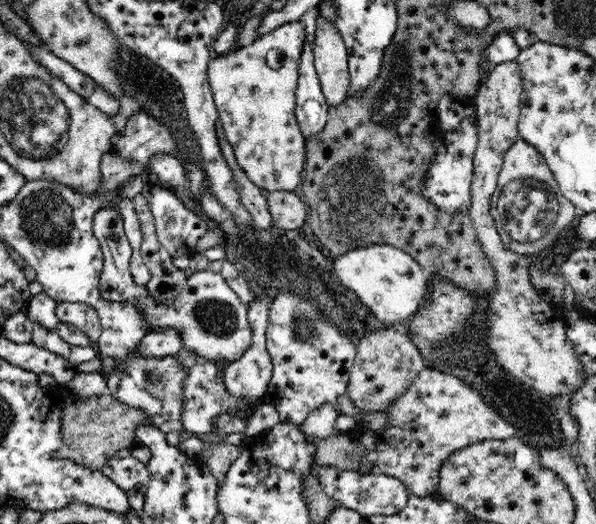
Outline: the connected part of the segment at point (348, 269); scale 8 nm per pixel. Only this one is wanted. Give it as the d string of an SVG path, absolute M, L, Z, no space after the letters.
M369 244L334 259L342 286L359 296L369 312L386 326L402 320L402 327L427 295L427 272L406 252L387 244Z

